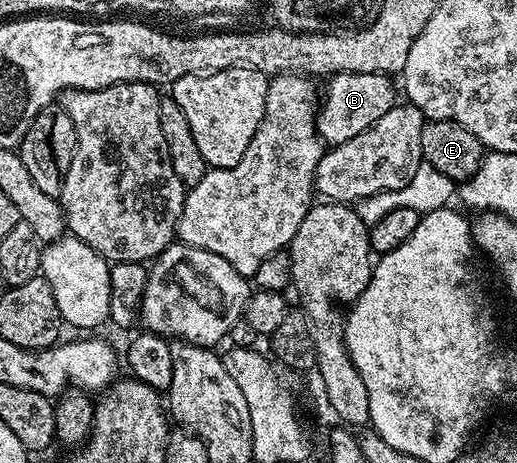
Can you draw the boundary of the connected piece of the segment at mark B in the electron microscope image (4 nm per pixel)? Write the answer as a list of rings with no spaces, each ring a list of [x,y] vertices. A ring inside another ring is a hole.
[[[340,71],[332,74],[327,81],[327,104],[324,107],[322,104],[321,118],[317,123],[317,134],[324,144],[344,143],[365,133],[365,129],[381,121],[381,117],[385,117],[385,113],[396,106],[397,87],[391,84],[392,80],[386,75]]]

